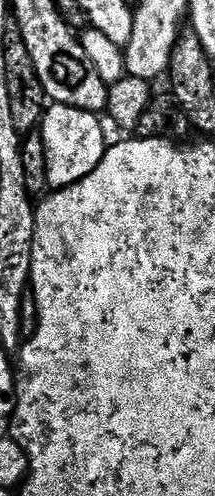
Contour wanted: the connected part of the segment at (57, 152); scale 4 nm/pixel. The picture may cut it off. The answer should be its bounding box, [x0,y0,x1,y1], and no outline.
[39,103,107,189]

